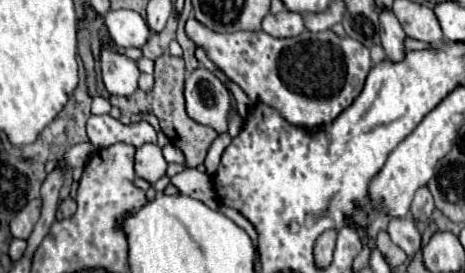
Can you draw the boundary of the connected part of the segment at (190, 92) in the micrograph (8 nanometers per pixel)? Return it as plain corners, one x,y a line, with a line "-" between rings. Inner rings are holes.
197,67
185,81
185,109
187,115
215,129
219,135
227,133
231,111
231,95
227,87
205,67

